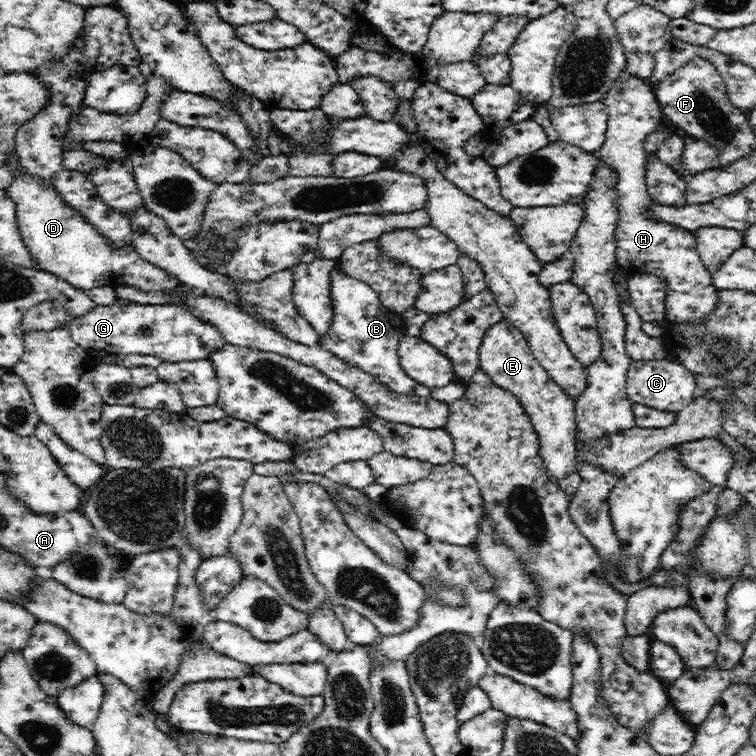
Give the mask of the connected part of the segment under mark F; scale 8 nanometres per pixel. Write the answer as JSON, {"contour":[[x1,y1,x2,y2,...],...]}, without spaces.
{"contour":[[696,56,678,66,662,78,650,82,651,89,658,99,666,122,673,123,692,137,702,137,719,150,719,164,726,166,740,156,748,156,755,144,755,136,742,109,734,106,729,99,727,84,718,67,710,60]]}

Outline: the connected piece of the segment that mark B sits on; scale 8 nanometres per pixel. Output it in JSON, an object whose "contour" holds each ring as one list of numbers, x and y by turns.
{"contour":[[338,265,330,272,329,280,333,316,330,329,319,340,322,348,378,378,396,393,429,395,429,389,410,379,398,362,396,346,398,340,407,334,402,314,384,306,378,294,366,282,346,275]]}

